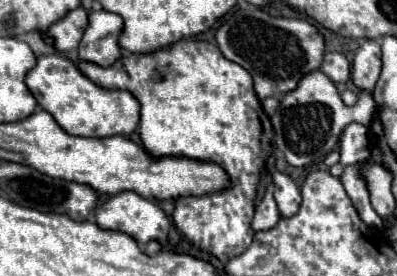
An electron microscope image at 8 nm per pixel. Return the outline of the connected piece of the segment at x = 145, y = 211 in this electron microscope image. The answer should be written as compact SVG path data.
M123 191L119 195L113 195L109 197L107 201L103 201L101 205L95 207L93 211L93 217L95 217L95 223L101 227L101 229L107 229L107 231L121 231L121 233L127 233L131 235L137 243L147 243L151 239L157 239L161 243L167 241L167 231L171 227L165 211L151 199L143 199L141 195L133 193L133 191Z

